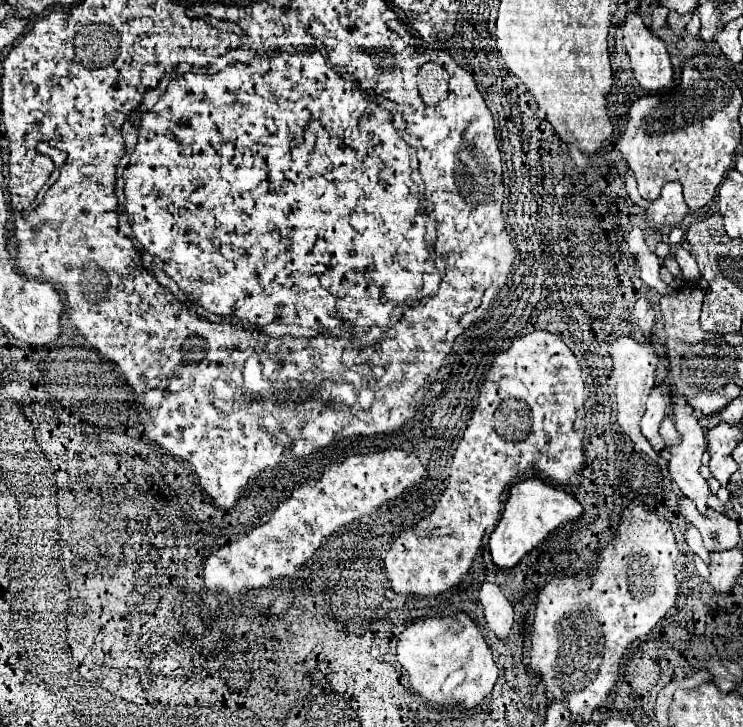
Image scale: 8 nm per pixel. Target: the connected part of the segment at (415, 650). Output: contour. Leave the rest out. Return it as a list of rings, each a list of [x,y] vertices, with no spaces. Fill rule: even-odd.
[[[465,612],[429,616],[415,622],[415,626],[407,626],[407,654],[405,660],[401,658],[403,654],[399,654],[399,666],[407,672],[407,678],[411,678],[415,694],[423,694],[423,698],[435,702],[435,706],[463,706],[463,710],[477,710],[479,702],[487,698],[499,676],[483,634]]]

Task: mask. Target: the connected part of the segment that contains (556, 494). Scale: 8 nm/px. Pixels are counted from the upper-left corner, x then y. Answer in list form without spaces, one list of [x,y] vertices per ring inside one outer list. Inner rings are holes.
[[[527,478],[515,484],[505,504],[503,516],[489,538],[489,550],[491,550],[493,562],[499,568],[517,566],[519,560],[529,552],[533,552],[537,546],[541,546],[549,534],[553,534],[557,528],[565,526],[567,522],[581,518],[581,514],[583,514],[583,508],[571,494],[567,494],[565,490],[553,488],[539,478]]]

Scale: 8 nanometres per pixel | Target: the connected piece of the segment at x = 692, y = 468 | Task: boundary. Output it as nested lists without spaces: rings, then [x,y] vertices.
[[[673,396],[673,416],[675,416],[675,426],[677,430],[681,432],[683,440],[679,446],[671,446],[669,452],[671,452],[671,460],[669,460],[669,472],[671,472],[671,478],[673,482],[681,488],[681,492],[685,494],[685,498],[689,498],[699,510],[707,510],[707,496],[711,494],[709,492],[709,484],[703,476],[699,476],[699,468],[701,468],[701,456],[705,452],[705,434],[703,434],[703,428],[699,426],[699,420],[695,418],[691,406],[685,402],[685,398],[681,396]]]

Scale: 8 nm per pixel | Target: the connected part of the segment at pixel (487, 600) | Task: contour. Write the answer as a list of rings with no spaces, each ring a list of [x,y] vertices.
[[[483,584],[479,600],[483,604],[487,626],[495,632],[499,640],[505,640],[515,622],[515,612],[511,602],[505,598],[505,594],[497,584]]]

